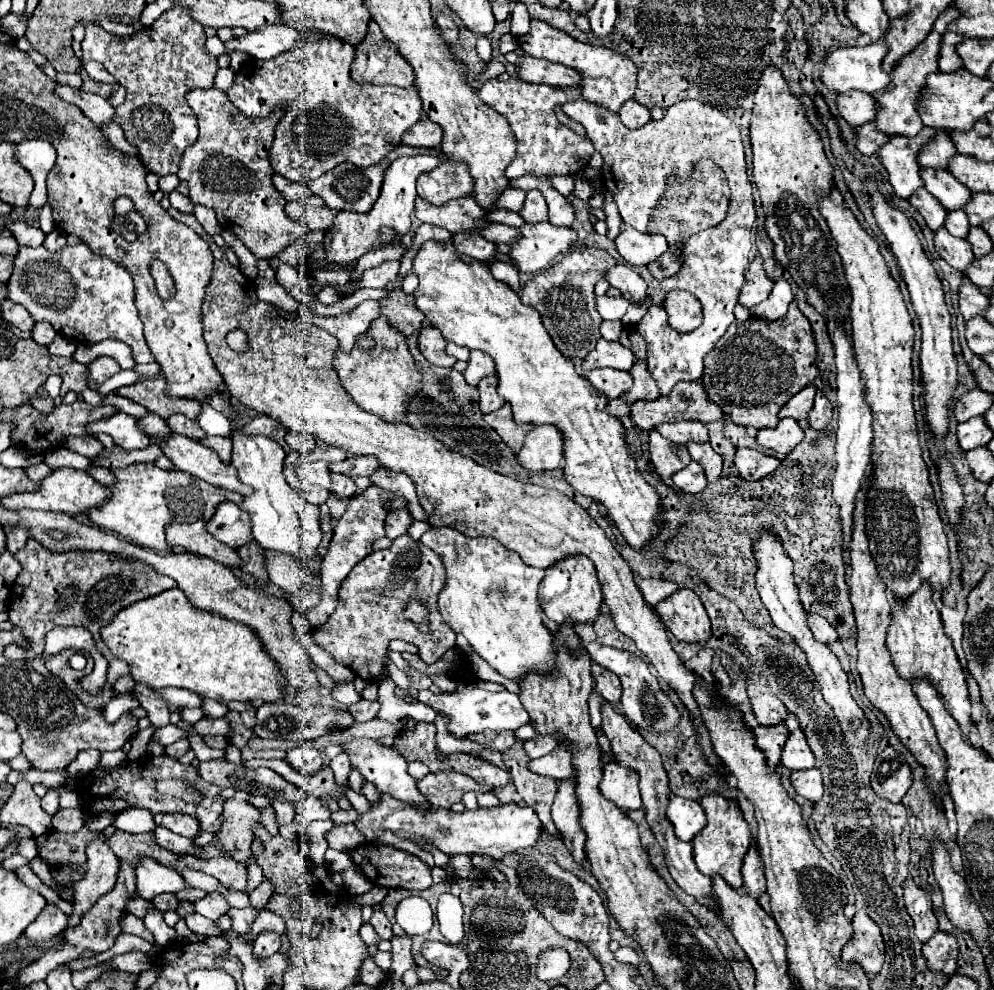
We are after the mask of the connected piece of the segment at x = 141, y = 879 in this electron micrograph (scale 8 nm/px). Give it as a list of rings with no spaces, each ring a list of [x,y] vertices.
[[[145,858],[137,864],[135,878],[139,888],[139,898],[143,900],[153,900],[155,896],[165,892],[177,894],[179,890],[185,888],[183,878],[173,868],[167,868],[165,864],[159,864],[157,860],[151,858]]]

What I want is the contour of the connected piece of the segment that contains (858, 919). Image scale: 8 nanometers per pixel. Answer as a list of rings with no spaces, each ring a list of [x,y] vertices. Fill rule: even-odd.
[[[861,910],[855,914],[851,924],[853,924],[853,938],[847,946],[843,946],[841,960],[857,962],[863,968],[863,972],[877,974],[885,958],[885,944],[879,926]]]

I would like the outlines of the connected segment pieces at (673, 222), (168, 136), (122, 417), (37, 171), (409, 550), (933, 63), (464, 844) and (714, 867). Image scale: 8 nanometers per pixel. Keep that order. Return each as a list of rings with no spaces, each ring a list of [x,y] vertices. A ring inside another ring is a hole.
[[[703,158],[695,162],[695,170],[689,178],[669,176],[665,184],[665,192],[659,200],[659,208],[655,208],[655,216],[651,216],[647,232],[649,234],[663,234],[669,242],[669,250],[661,254],[653,264],[649,264],[649,272],[655,278],[667,278],[679,272],[681,268],[681,240],[687,240],[697,230],[705,230],[724,220],[731,200],[731,190],[723,170],[715,166],[711,160]]]
[[[187,8],[163,12],[155,24],[125,42],[97,24],[85,26],[83,60],[101,62],[125,88],[127,98],[115,108],[115,122],[123,128],[127,142],[139,150],[145,168],[157,176],[175,174],[183,152],[197,140],[197,116],[185,102],[185,94],[191,88],[211,88],[219,70],[215,56],[205,52],[205,40],[203,26],[191,20]]]
[[[115,414],[111,418],[97,420],[95,424],[87,424],[87,432],[91,436],[105,432],[123,450],[143,450],[151,444],[149,436],[143,430],[139,430],[137,420],[129,414]]]
[[[23,140],[15,144],[15,160],[31,174],[35,182],[35,190],[31,194],[29,204],[33,208],[41,208],[47,204],[47,186],[45,178],[53,168],[53,146],[47,140]]]
[[[403,534],[391,548],[371,552],[349,572],[339,590],[337,610],[321,626],[321,630],[313,630],[313,640],[329,650],[341,664],[353,670],[355,676],[367,682],[377,682],[387,674],[387,648],[395,638],[415,644],[421,660],[433,664],[455,646],[455,632],[445,624],[437,608],[437,596],[443,590],[443,584],[445,568],[441,558],[431,548]],[[409,600],[419,600],[427,606],[431,632],[421,632],[411,620],[405,620],[403,610],[407,608]]]
[[[953,4],[937,18],[937,22],[933,24],[933,30],[929,32],[927,40],[923,40],[923,44],[919,44],[919,48],[915,48],[915,52],[909,52],[907,56],[903,56],[903,60],[899,60],[895,72],[891,72],[891,88],[887,88],[885,94],[873,94],[875,96],[875,104],[879,104],[879,112],[875,114],[875,124],[879,132],[885,132],[887,136],[915,136],[921,128],[921,116],[917,112],[917,98],[921,94],[921,90],[925,88],[925,78],[931,72],[937,72],[937,56],[939,56],[939,46],[941,46],[941,36],[947,28],[949,22],[953,22],[959,16],[959,12],[953,8]]]
[[[381,794],[381,798],[371,804],[371,810],[367,814],[359,814],[359,820],[353,822],[367,842],[381,840],[385,830],[391,830],[403,840],[415,842],[421,850],[437,848],[443,854],[481,854],[491,858],[501,858],[503,854],[511,854],[517,850],[533,848],[541,834],[543,824],[535,816],[535,810],[529,806],[517,806],[517,804],[501,804],[495,808],[479,808],[479,810],[463,810],[463,812],[451,812],[443,808],[433,808],[431,812],[423,812],[423,808],[411,808],[411,804],[403,804],[401,800],[395,800],[393,796]]]
[[[707,794],[707,796],[703,796],[699,800],[699,804],[705,810],[707,824],[691,840],[695,864],[697,864],[697,868],[699,868],[701,874],[711,876],[711,878],[713,876],[721,876],[729,886],[733,886],[735,890],[739,890],[743,886],[741,864],[743,864],[743,856],[749,850],[749,836],[751,836],[749,834],[749,824],[745,822],[739,806],[733,804],[733,802],[727,802],[719,794]]]

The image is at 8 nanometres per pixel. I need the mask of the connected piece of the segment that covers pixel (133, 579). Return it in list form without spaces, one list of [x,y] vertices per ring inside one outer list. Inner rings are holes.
[[[29,540],[27,546],[15,554],[15,558],[17,558],[17,562],[21,564],[23,570],[21,570],[21,574],[17,576],[15,584],[11,586],[11,600],[9,600],[9,610],[7,610],[7,614],[9,614],[9,620],[11,620],[15,626],[23,628],[25,636],[31,640],[31,648],[29,648],[29,650],[23,650],[21,646],[11,644],[11,646],[7,646],[7,658],[9,658],[9,660],[25,660],[25,658],[37,658],[37,656],[41,656],[43,650],[45,650],[45,636],[47,636],[47,632],[53,630],[55,626],[83,626],[83,628],[87,628],[87,630],[91,632],[91,636],[93,636],[95,648],[101,650],[101,652],[103,652],[103,658],[109,662],[109,668],[107,668],[107,682],[105,682],[105,686],[103,686],[97,694],[87,694],[87,692],[79,686],[79,680],[89,674],[89,668],[83,671],[71,670],[71,668],[67,666],[69,654],[55,654],[55,656],[49,656],[49,658],[45,660],[45,664],[47,664],[47,668],[51,670],[51,674],[57,674],[59,678],[65,680],[65,684],[73,690],[73,694],[75,694],[83,704],[87,704],[87,706],[91,706],[91,708],[103,708],[103,706],[113,698],[113,694],[115,694],[113,682],[115,682],[119,676],[127,676],[127,664],[125,664],[123,660],[115,658],[115,656],[109,652],[109,648],[101,642],[101,636],[99,636],[101,626],[103,626],[103,624],[109,624],[111,618],[113,618],[121,608],[125,608],[125,606],[129,606],[129,604],[135,604],[135,602],[143,600],[143,598],[155,596],[155,594],[159,594],[159,592],[163,592],[163,590],[175,588],[177,582],[175,582],[173,578],[169,578],[169,576],[163,576],[163,574],[155,572],[149,564],[139,562],[139,560],[133,560],[133,558],[123,558],[123,556],[119,556],[119,554],[107,554],[107,552],[51,552],[51,550],[43,548],[37,540]]]

